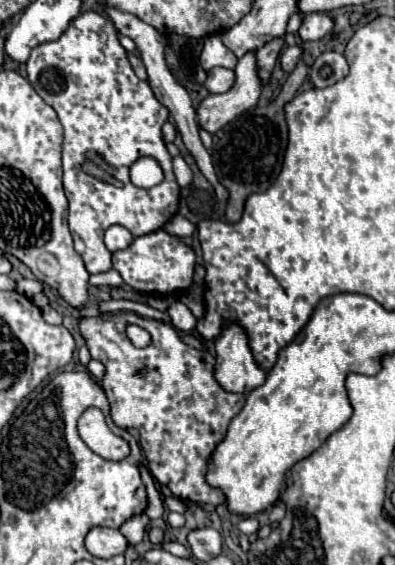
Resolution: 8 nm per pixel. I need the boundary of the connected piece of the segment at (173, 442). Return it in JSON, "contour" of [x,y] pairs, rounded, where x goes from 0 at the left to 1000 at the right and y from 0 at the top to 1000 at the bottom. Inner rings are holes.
{"contour":[[[306,552],[306,556],[261,556],[246,563],[205,563],[200,566],[205,591],[220,605],[220,616],[230,630],[251,641],[266,644],[271,662],[261,669],[261,690],[271,697],[271,708],[281,715],[281,736],[286,747],[301,758],[342,758],[352,761],[352,786],[372,814],[372,828],[387,839],[403,857],[428,860],[428,867],[473,888],[514,888],[514,892],[570,892],[570,881],[559,867],[534,864],[519,853],[524,839],[524,821],[539,793],[549,782],[565,779],[565,768],[575,765],[575,754],[595,733],[615,722],[620,701],[615,697],[575,697],[539,669],[534,655],[544,648],[544,634],[524,619],[494,619],[473,612],[448,584],[433,573],[382,566],[347,559],[342,552]],[[322,573],[352,573],[382,591],[382,609],[372,616],[342,616],[322,591],[316,581]]]}

